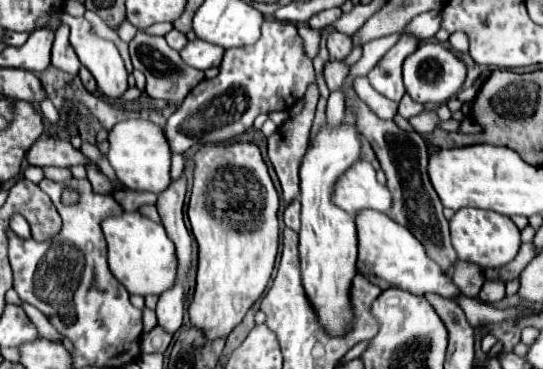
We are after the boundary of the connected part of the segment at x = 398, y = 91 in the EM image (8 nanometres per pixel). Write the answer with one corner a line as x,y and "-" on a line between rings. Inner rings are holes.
412,36
400,38
386,54
384,58
370,70
368,80
374,86
376,92
382,96
400,102
404,96
404,84
402,84
402,62
408,54
412,54
418,46
418,40

